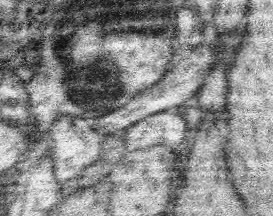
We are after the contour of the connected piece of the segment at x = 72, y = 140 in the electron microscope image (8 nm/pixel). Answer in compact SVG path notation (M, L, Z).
M62 115L54 121L52 129L48 131L47 138L50 141L51 149L54 150L52 154L53 171L60 185L78 177L84 167L94 163L96 155L101 151L101 141L103 140L102 135L96 129L86 124L86 119L69 115Z

